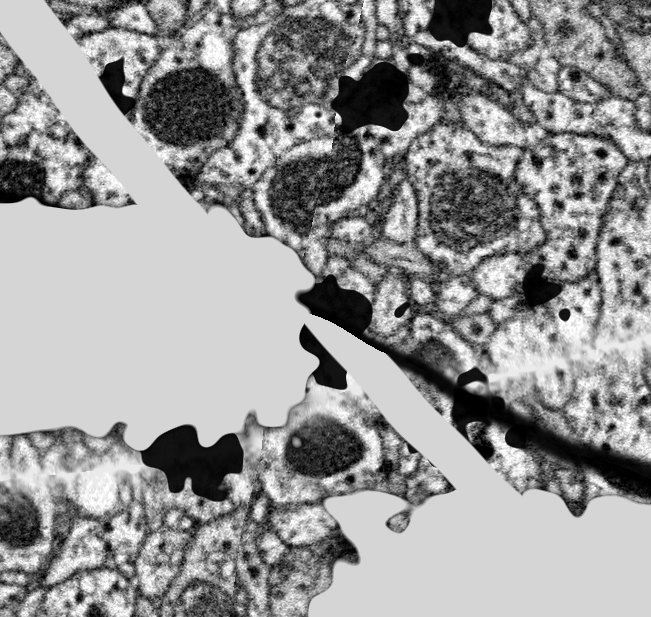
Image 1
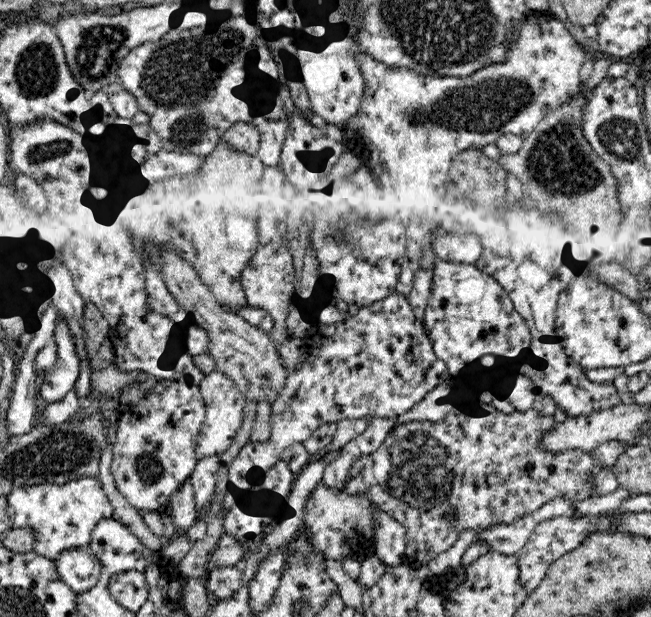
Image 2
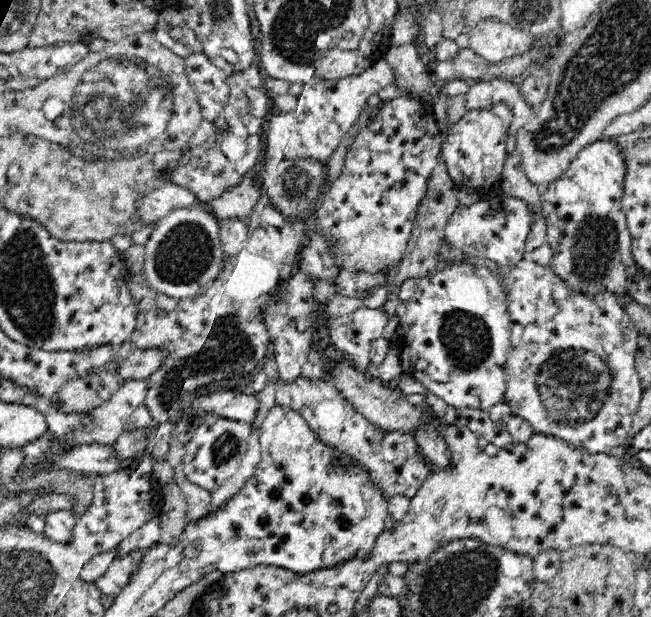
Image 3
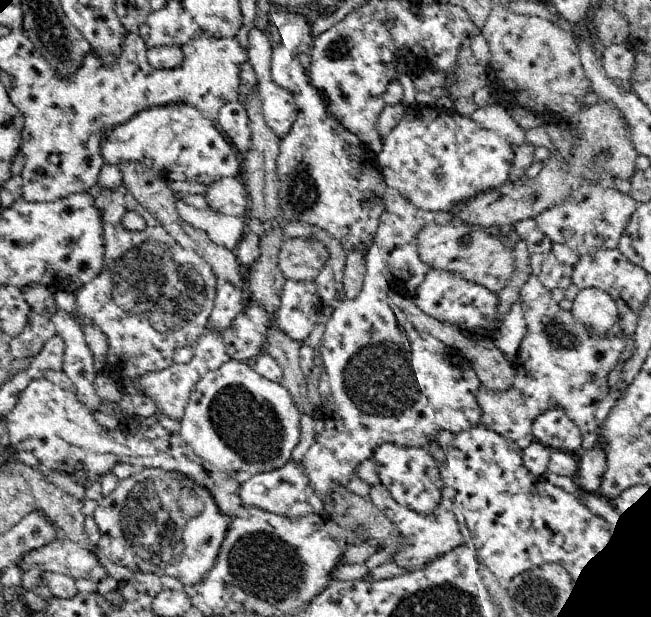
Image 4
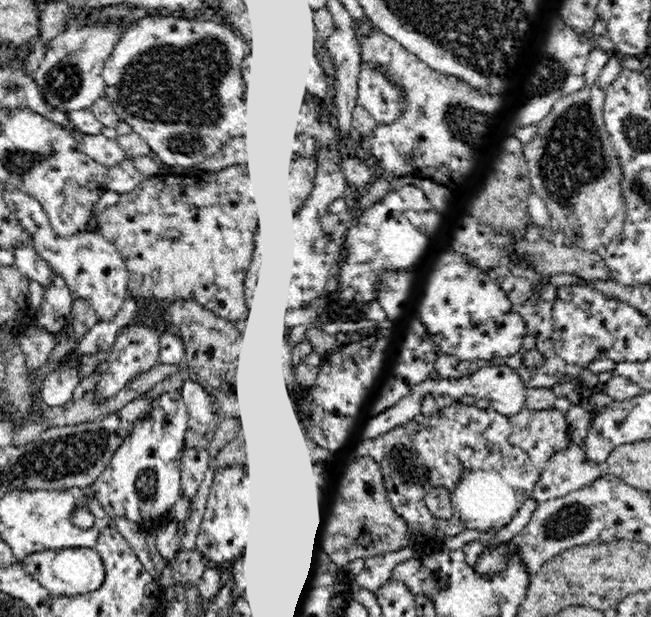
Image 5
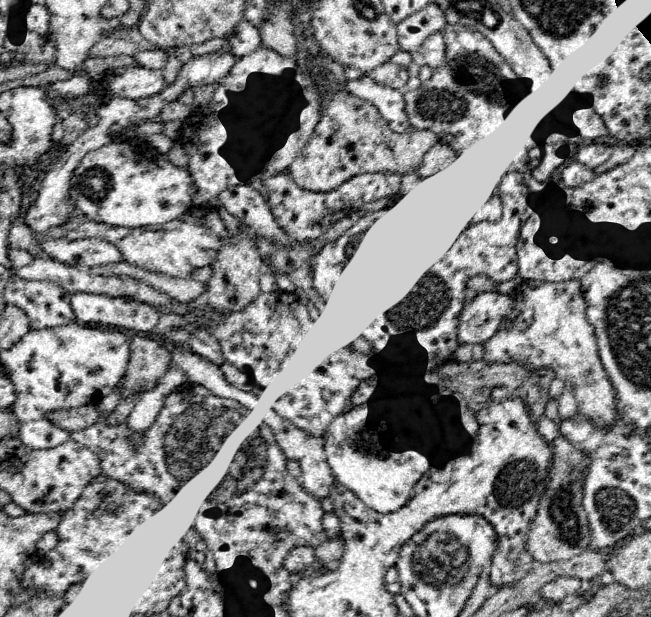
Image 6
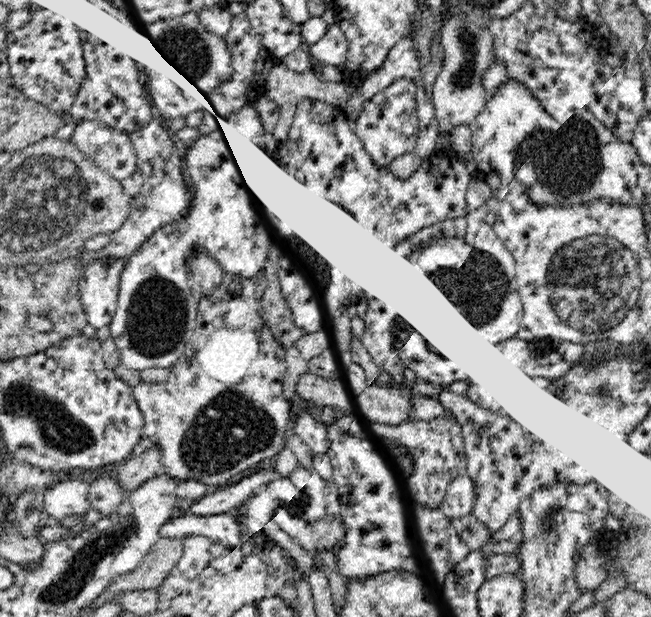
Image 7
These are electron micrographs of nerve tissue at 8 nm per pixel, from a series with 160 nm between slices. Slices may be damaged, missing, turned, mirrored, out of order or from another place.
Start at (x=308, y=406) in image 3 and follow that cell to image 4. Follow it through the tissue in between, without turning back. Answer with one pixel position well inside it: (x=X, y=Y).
(x=151, y=295)

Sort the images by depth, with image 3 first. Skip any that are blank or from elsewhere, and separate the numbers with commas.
3, 7, 1, 4, 6, 2, 5

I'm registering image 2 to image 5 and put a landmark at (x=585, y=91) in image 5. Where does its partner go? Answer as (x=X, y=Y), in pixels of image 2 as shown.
(x=575, y=105)

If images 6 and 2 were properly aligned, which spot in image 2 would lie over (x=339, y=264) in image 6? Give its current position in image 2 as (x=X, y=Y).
(x=325, y=266)

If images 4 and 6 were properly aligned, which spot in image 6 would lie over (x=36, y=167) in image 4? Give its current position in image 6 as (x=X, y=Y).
(x=40, y=495)

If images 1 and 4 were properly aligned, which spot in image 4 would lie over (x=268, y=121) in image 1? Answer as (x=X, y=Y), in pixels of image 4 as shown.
(x=227, y=511)

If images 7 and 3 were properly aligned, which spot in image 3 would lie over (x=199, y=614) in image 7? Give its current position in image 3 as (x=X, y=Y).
(x=64, y=561)

